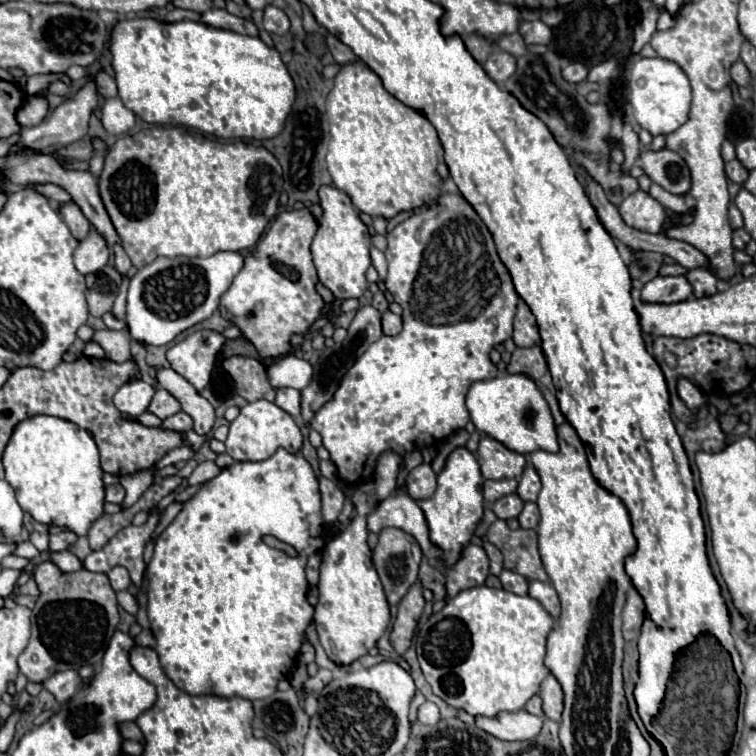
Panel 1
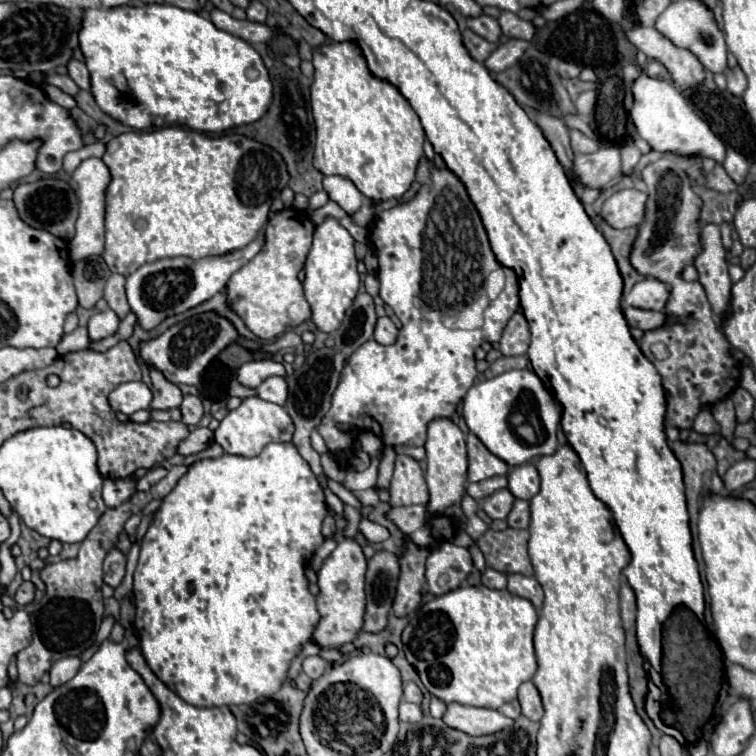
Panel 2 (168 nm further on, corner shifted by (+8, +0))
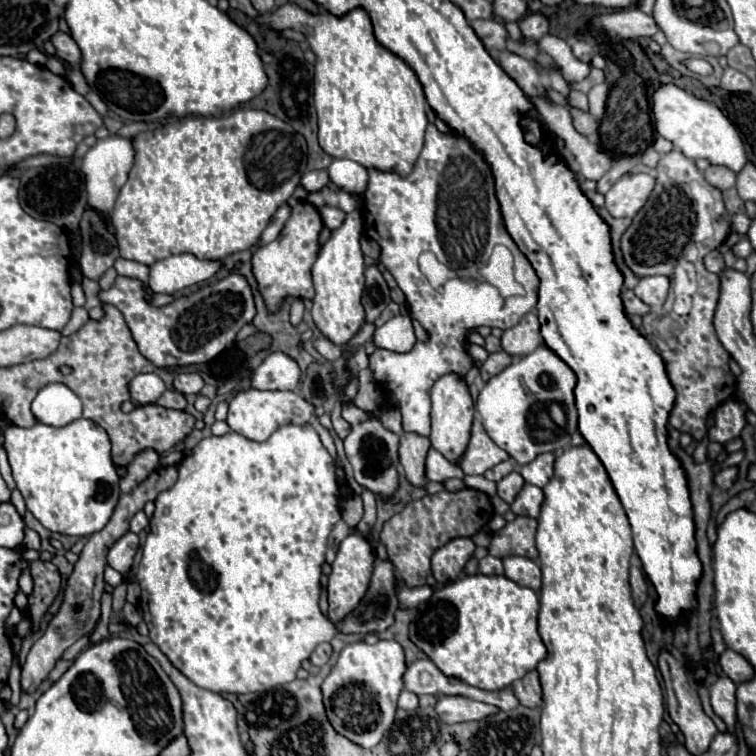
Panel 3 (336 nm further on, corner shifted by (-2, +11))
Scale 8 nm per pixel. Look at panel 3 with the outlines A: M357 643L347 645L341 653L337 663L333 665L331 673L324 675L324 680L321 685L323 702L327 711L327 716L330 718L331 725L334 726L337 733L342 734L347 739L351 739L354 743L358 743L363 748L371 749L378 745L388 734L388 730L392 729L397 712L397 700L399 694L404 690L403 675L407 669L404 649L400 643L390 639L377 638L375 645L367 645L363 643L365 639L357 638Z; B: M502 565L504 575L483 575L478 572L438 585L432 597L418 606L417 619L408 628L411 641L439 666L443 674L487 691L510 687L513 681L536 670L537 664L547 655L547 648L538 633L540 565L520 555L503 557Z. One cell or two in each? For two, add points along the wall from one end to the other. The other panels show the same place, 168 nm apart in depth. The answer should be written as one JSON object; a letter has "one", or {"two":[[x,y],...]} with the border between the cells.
{"A":"one","B":{"two":[[503,575],[514,580],[519,585],[528,586],[537,592]]}}

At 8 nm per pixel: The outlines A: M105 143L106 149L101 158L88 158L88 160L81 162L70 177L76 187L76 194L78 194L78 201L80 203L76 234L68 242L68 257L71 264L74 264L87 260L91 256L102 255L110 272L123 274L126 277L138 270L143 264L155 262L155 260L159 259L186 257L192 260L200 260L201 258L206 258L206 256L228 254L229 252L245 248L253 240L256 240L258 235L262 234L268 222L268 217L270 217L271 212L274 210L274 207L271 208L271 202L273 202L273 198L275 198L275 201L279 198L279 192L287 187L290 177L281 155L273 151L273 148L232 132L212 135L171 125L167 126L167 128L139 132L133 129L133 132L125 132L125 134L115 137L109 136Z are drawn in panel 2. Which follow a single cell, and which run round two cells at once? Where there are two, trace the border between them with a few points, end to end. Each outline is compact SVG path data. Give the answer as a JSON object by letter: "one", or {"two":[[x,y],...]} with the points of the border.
{"A":{"two":[[101,158],[109,174],[109,180],[104,189],[104,246],[102,255]]}}

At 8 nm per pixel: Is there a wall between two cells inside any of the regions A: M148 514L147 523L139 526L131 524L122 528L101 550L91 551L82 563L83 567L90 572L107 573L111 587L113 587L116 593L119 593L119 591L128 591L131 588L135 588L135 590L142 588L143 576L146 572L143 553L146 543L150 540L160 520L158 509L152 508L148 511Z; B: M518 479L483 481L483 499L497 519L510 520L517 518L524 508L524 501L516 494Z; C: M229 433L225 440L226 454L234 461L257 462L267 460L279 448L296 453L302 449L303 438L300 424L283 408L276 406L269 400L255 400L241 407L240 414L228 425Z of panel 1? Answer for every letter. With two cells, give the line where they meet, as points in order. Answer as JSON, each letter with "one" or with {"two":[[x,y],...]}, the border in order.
{"A":{"two":[[108,573],[115,565],[122,565],[128,571],[133,587]]},"B":{"two":[[515,493],[503,495],[488,505]]},"C":"one"}

